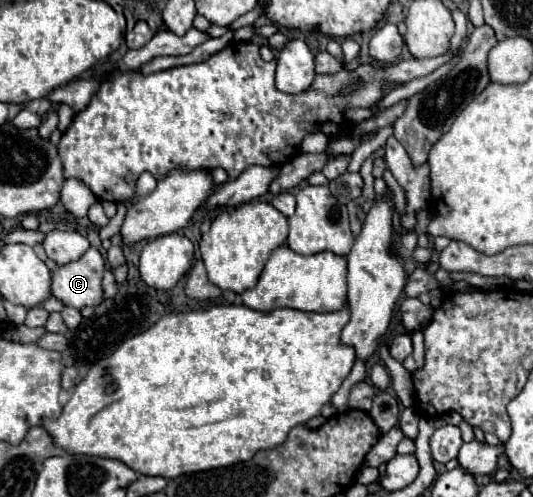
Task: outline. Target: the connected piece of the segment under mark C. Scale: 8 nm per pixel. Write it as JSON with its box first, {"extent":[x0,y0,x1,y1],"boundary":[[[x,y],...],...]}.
{"extent":[51,247,105,309],"boundary":[[[91,247],[79,261],[67,263],[53,273],[51,295],[75,309],[97,307],[103,301],[103,273],[105,257],[99,249]]]}

